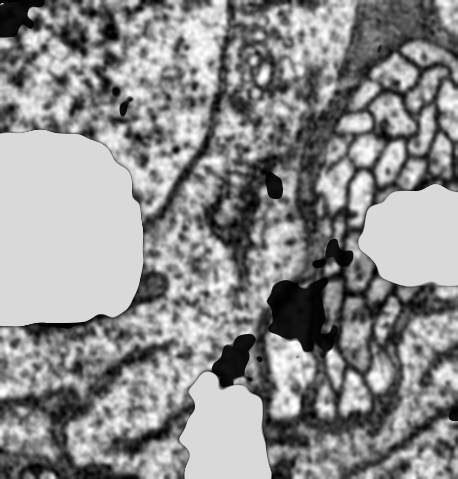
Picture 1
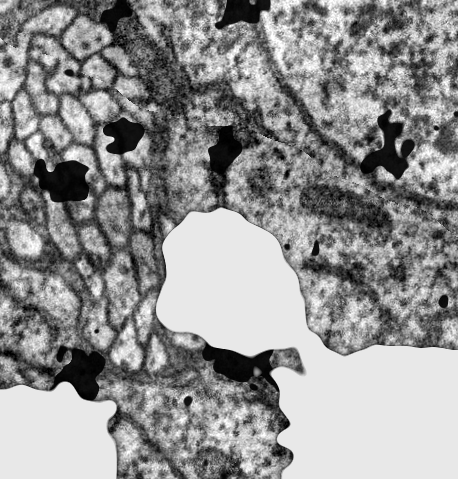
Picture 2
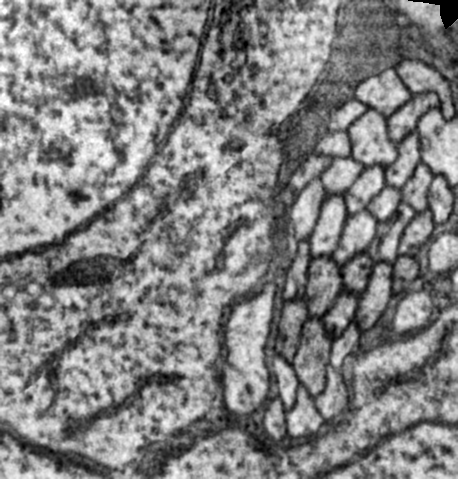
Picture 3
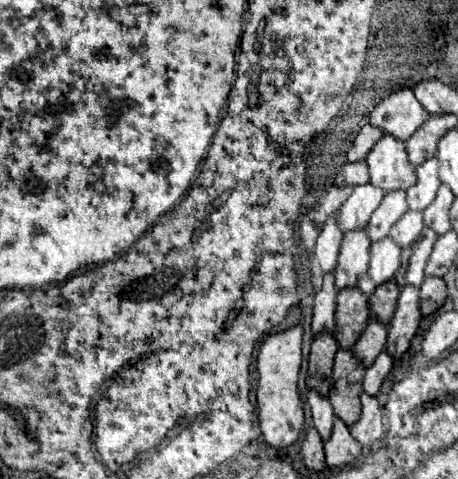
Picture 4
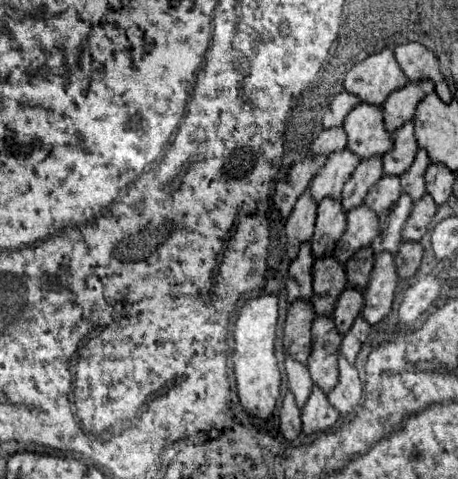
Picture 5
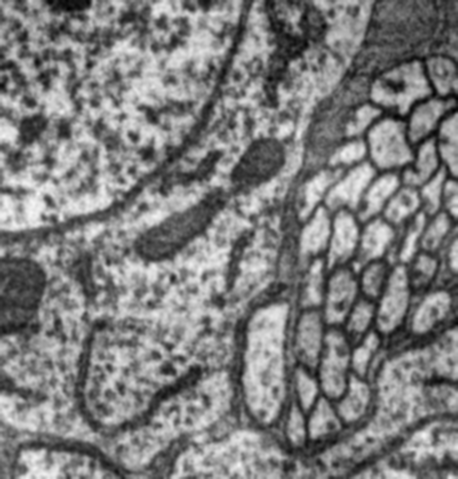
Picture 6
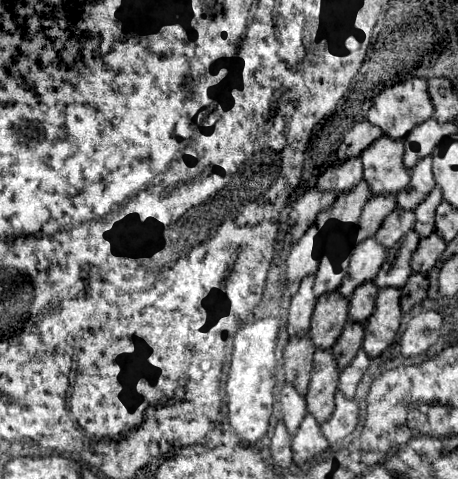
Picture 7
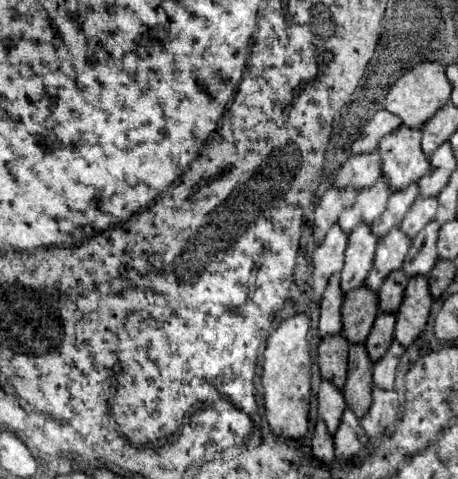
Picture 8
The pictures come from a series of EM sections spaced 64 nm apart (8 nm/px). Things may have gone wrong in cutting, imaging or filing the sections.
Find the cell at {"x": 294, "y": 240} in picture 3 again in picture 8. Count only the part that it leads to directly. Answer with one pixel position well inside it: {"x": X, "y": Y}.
{"x": 328, "y": 258}

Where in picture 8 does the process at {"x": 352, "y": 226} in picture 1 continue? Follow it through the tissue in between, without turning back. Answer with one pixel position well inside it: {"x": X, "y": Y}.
{"x": 359, "y": 257}

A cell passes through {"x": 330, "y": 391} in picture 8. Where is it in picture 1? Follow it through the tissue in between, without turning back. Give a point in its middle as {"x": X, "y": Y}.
{"x": 334, "y": 363}

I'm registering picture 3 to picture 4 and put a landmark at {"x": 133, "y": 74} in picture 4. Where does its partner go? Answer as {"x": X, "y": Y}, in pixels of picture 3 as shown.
{"x": 96, "y": 55}

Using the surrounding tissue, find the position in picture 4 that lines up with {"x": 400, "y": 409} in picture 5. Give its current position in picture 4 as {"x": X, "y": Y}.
{"x": 421, "y": 449}

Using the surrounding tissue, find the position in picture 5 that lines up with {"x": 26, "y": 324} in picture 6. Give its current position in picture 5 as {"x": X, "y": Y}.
{"x": 13, "y": 337}

